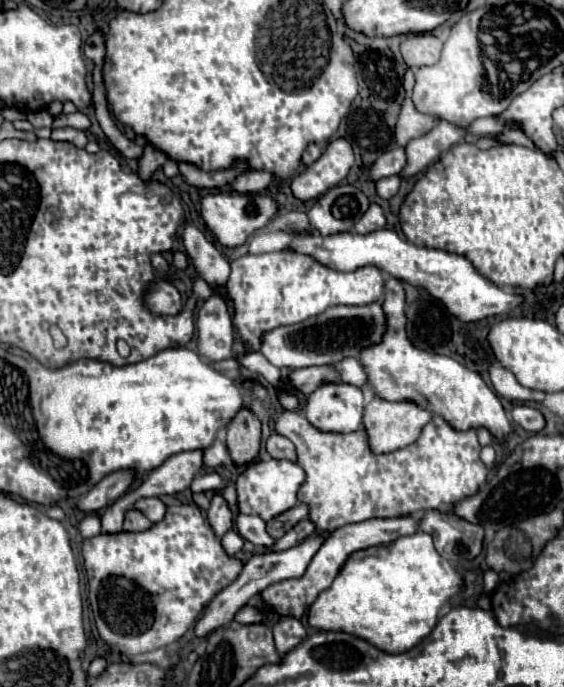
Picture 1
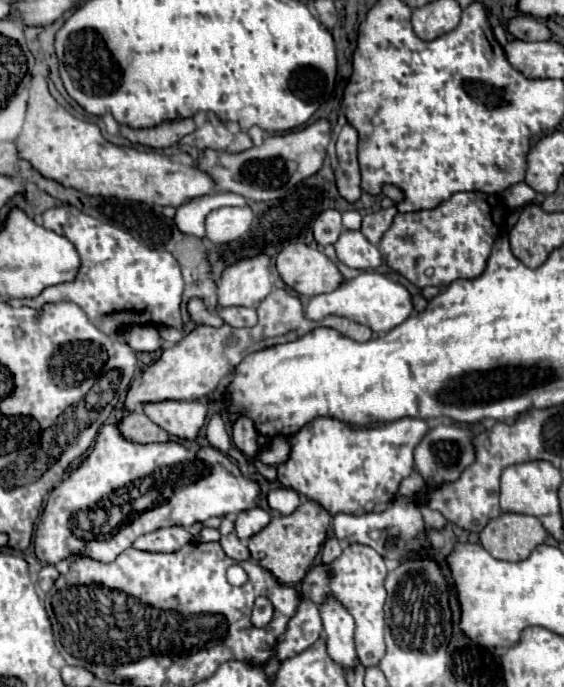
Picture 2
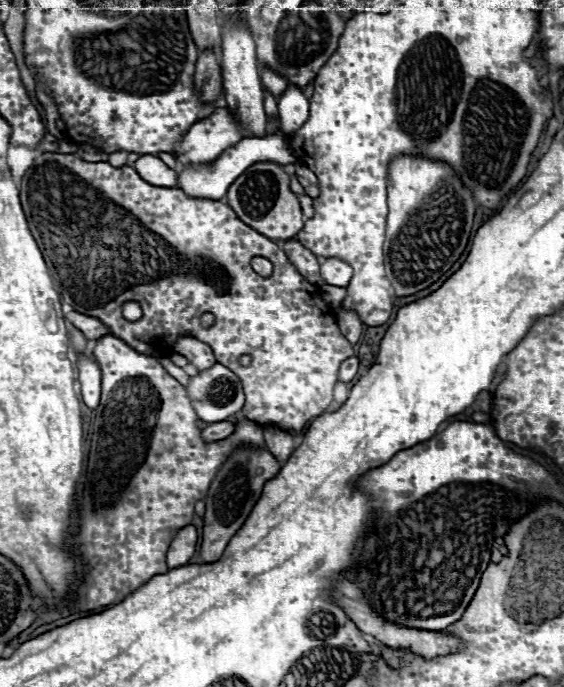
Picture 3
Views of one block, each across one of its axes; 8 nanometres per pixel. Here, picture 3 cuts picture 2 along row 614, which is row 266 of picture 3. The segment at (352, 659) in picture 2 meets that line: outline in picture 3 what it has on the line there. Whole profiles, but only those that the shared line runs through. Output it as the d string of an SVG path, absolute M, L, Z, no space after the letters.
M324 258L320 262L320 274L332 286L348 286L352 266L342 258Z

